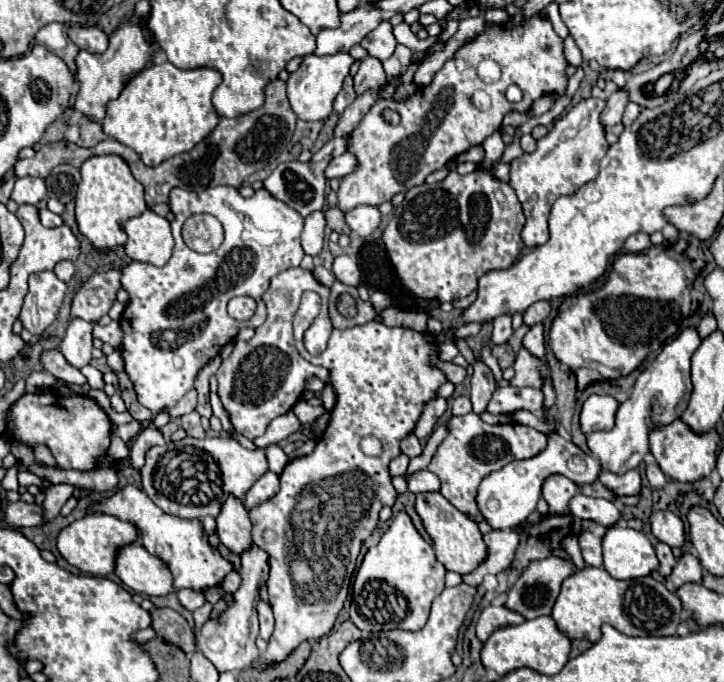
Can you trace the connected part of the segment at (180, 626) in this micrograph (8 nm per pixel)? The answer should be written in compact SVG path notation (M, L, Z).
M154 608L152 610L152 628L160 638L170 644L176 644L186 654L192 654L196 648L196 638L192 626L170 608Z

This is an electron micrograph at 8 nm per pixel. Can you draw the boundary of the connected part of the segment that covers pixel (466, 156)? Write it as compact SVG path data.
M481 145L474 146L465 153L460 154L455 160L457 164L462 162L474 162L475 164L480 163L484 158L484 150Z

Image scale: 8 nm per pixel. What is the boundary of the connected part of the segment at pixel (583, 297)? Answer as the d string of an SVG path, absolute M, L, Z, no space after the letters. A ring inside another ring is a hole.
M681 239L674 245L660 252L658 256L648 254L620 254L614 264L612 272L606 280L606 284L592 292L578 292L562 300L558 308L558 316L552 322L552 328L548 332L548 346L552 348L554 356L566 364L570 370L578 368L590 368L600 372L602 378L622 378L634 372L642 360L648 356L648 352L658 350L662 340L674 338L682 322L692 314L690 308L690 286L694 282L694 270L690 266L690 260L686 260L684 251L688 242ZM670 250L675 255L669 255Z

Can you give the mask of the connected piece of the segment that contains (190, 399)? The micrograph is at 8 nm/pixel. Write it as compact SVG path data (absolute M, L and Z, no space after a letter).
M190 390L188 394L184 394L184 396L180 398L180 402L178 402L176 406L172 406L172 408L168 410L168 414L170 414L172 418L178 418L178 416L184 416L184 414L192 412L194 406L196 406L196 390Z

